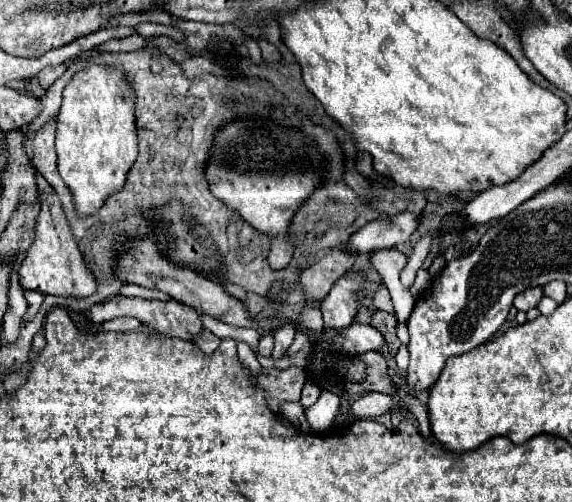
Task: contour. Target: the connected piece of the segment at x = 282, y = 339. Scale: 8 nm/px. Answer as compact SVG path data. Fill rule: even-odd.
M286 324L272 333L274 336L274 348L271 356L274 359L283 358L284 355L286 355L286 349L290 347L290 343L292 343L295 333L292 324Z

